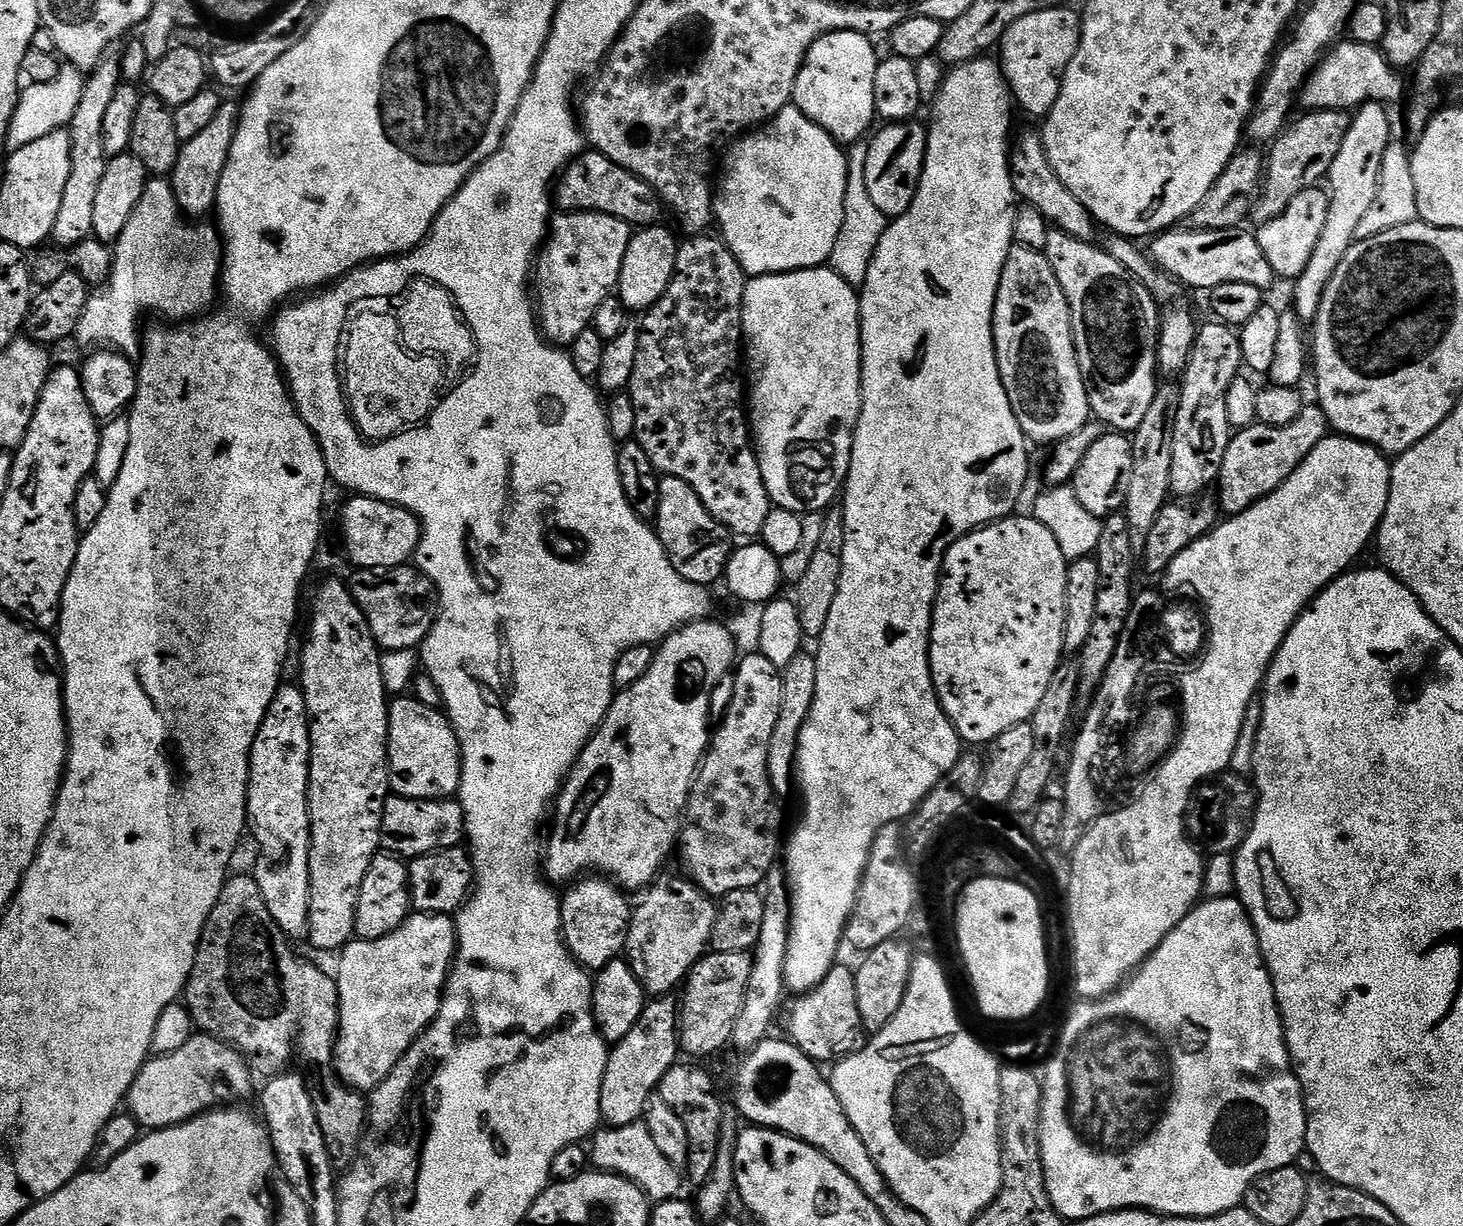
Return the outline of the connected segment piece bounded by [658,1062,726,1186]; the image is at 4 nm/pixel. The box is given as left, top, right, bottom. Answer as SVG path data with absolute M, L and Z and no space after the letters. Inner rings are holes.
M678 1062L670 1070L666 1070L666 1078L662 1078L658 1094L678 1119L690 1141L690 1158L686 1176L693 1180L696 1186L706 1183L712 1176L714 1162L718 1158L720 1149L720 1131L724 1128L726 1113L720 1096L716 1093L716 1084L712 1076L704 1068L699 1068L696 1062ZM688 1063L688 1064L684 1064Z

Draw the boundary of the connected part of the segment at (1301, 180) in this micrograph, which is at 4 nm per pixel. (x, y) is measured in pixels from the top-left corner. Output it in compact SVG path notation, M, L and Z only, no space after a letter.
M1322 110L1321 112L1305 111L1304 116L1297 115L1285 127L1284 131L1271 141L1269 152L1266 152L1266 171L1262 177L1260 197L1252 207L1250 217L1253 225L1259 226L1278 218L1302 194L1302 190L1317 187L1327 177L1338 150L1342 150L1342 138L1346 138L1348 112Z

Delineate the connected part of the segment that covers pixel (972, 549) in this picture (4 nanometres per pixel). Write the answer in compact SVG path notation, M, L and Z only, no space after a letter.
M1013 514L1003 520L995 520L983 528L969 532L958 542L954 542L944 555L944 567L940 570L940 586L936 589L936 605L932 608L932 633L928 643L928 661L932 671L932 685L936 688L936 697L940 700L942 710L948 720L956 728L961 741L968 746L991 744L998 734L1010 730L1010 726L1027 724L1031 721L1034 710L1038 710L1038 702L1042 702L1042 694L1046 694L1046 686L1050 678L1054 678L1054 670L1062 662L1064 650L1064 599L1066 598L1066 574L1069 561L1062 554L1054 534L1042 526L1031 515Z

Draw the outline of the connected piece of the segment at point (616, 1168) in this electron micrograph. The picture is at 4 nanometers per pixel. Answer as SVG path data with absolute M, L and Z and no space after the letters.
M631 1124L621 1128L605 1127L597 1131L590 1140L590 1160L601 1172L613 1172L615 1176L624 1176L633 1180L649 1198L649 1201L659 1202L679 1197L681 1173L666 1158L650 1138L650 1130L643 1124Z

